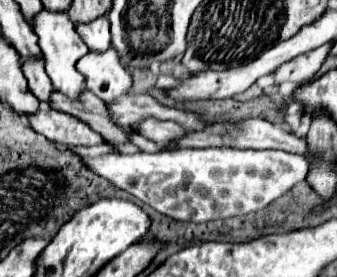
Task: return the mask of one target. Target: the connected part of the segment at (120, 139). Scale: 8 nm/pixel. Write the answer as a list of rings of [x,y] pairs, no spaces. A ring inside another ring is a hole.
[[[89,90],[83,92],[83,100],[75,100],[75,102],[69,102],[67,96],[63,96],[61,92],[53,92],[51,108],[79,116],[79,120],[91,124],[91,128],[95,128],[107,142],[113,142],[113,144],[131,142],[131,134],[137,134],[137,130],[133,130],[131,126],[125,128],[115,124],[111,120],[107,104],[99,100],[95,94],[91,94]]]

